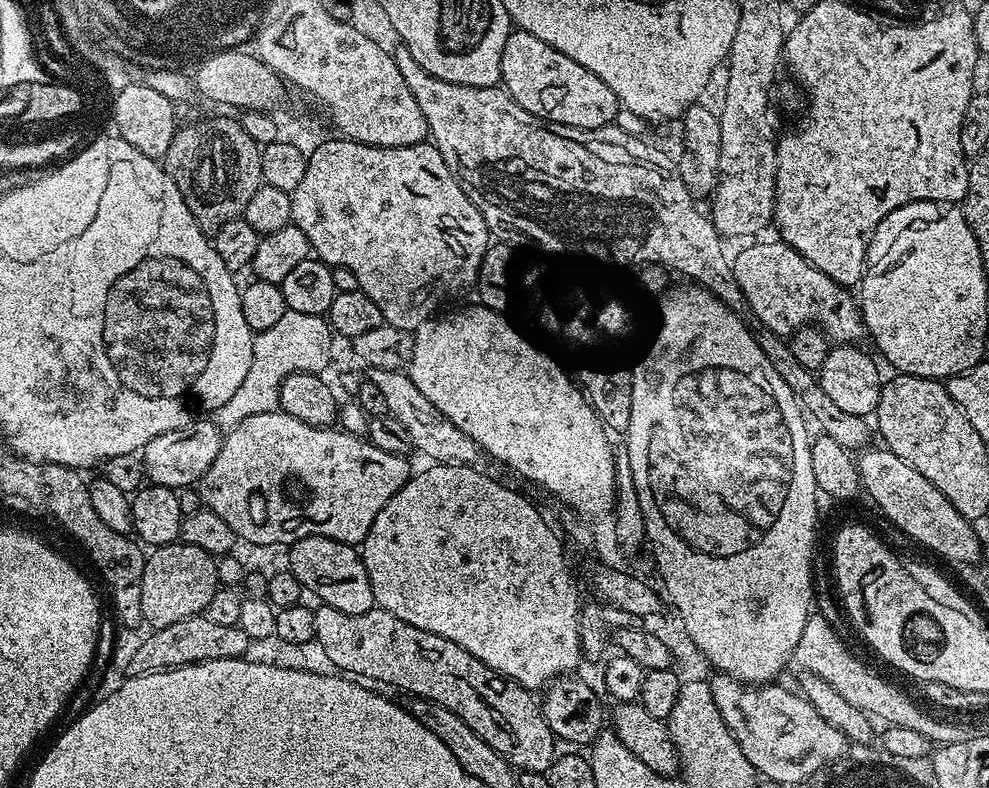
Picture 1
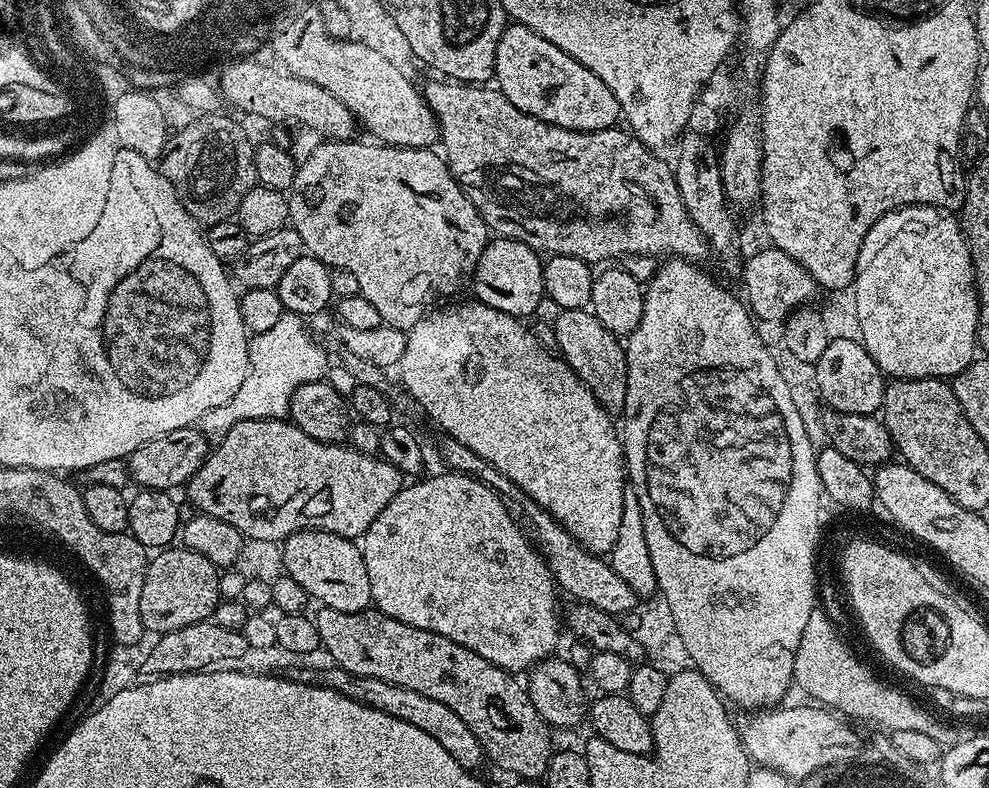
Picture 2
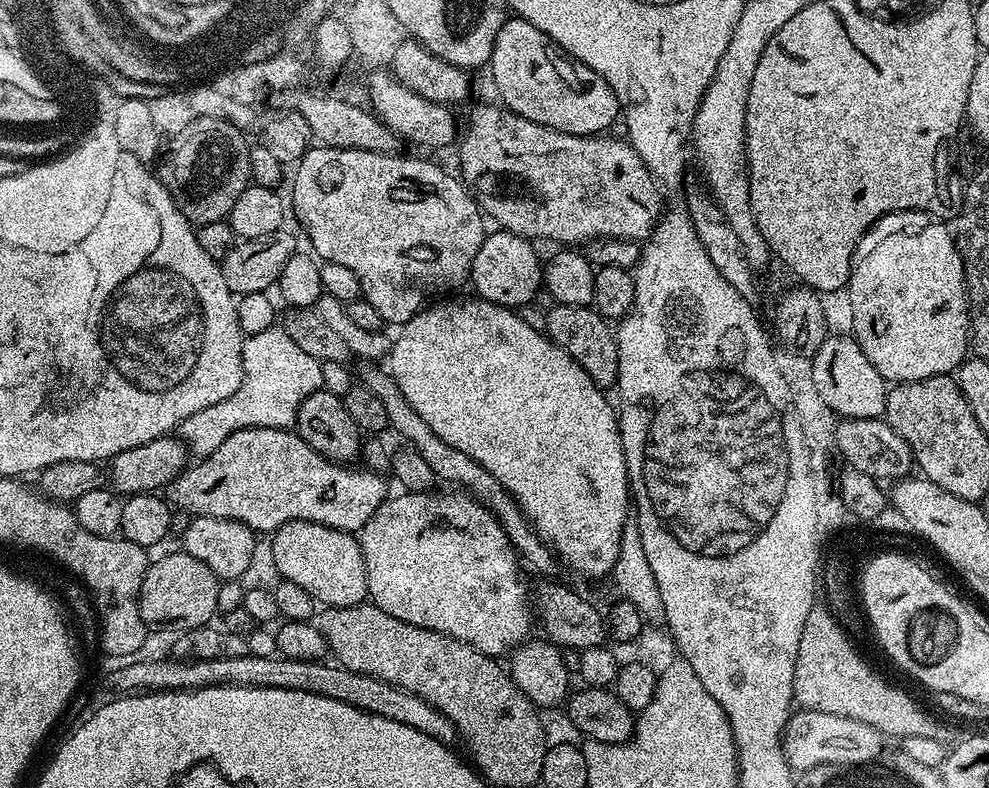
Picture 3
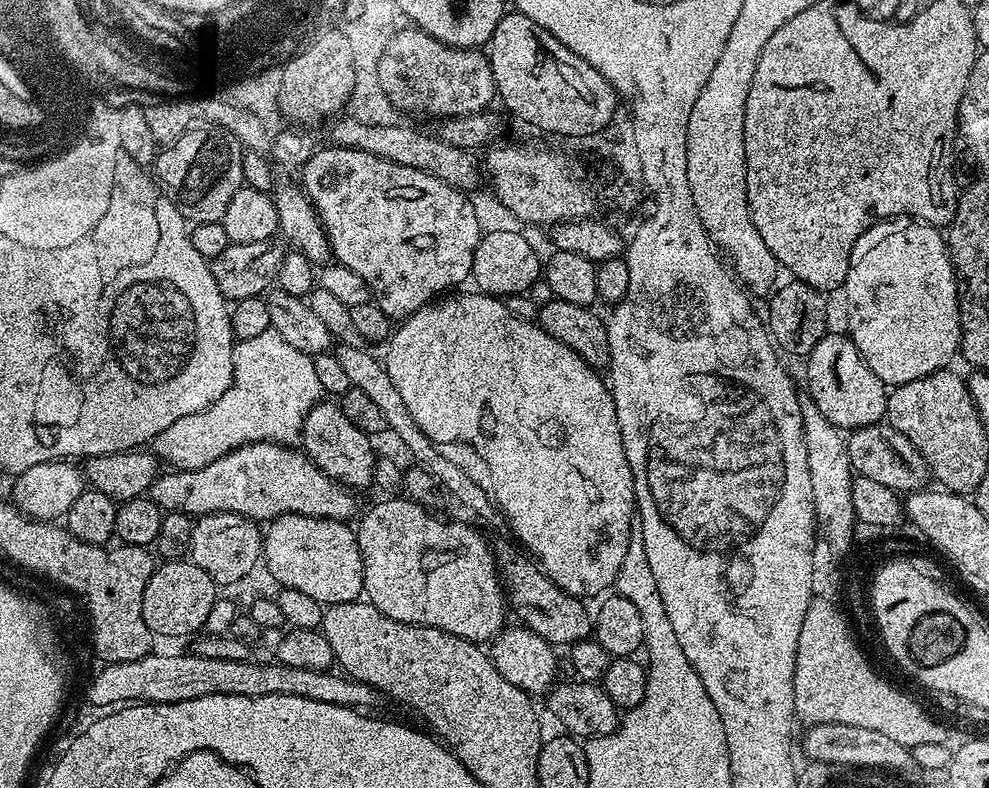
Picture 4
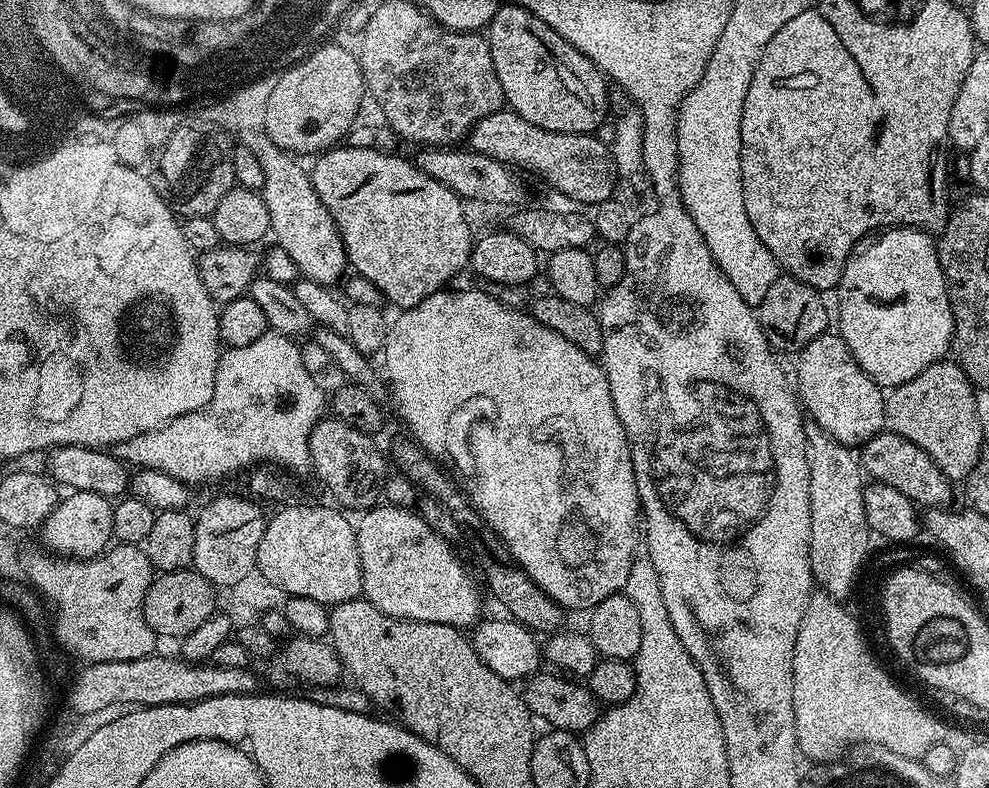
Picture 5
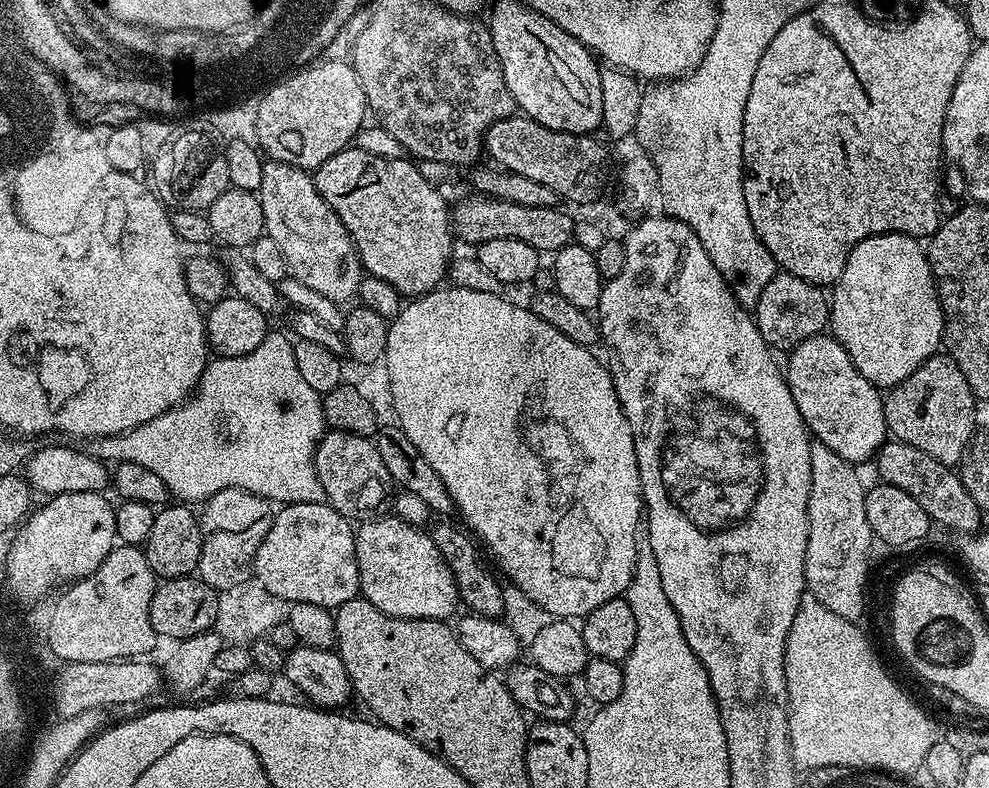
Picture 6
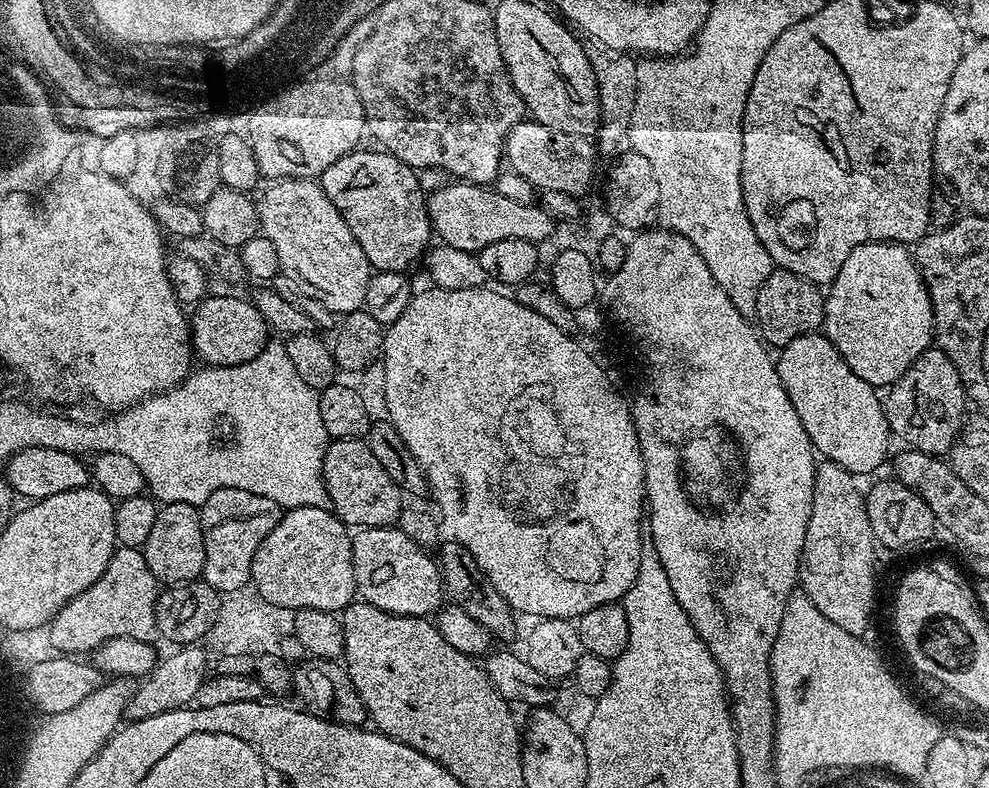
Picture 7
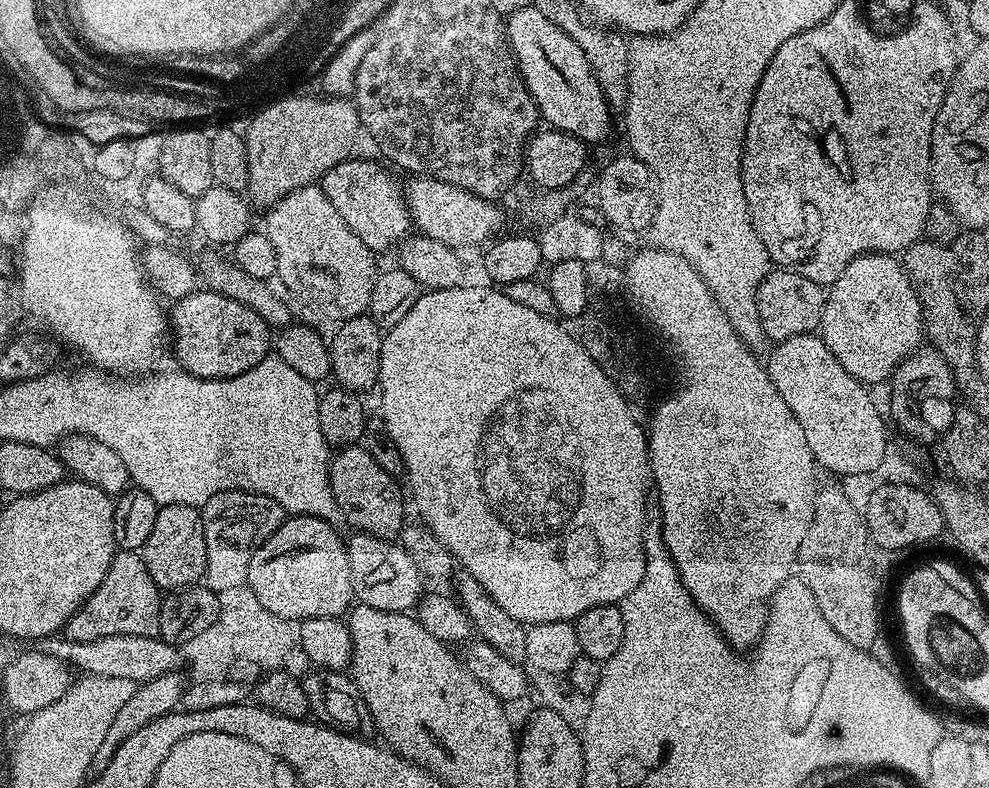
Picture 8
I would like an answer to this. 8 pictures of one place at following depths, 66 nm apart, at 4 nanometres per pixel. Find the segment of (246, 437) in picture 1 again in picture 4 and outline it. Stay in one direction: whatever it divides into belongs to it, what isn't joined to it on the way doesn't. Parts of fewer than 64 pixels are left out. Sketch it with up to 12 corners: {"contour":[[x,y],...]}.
{"contour":[[265,440],[148,487],[160,511],[351,521],[353,489]]}

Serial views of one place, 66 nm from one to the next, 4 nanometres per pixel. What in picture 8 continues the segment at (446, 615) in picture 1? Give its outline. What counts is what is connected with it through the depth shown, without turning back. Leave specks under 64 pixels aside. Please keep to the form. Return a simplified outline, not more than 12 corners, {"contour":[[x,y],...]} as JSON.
{"contour":[[347,537],[353,597],[411,613],[426,580],[396,540]]}

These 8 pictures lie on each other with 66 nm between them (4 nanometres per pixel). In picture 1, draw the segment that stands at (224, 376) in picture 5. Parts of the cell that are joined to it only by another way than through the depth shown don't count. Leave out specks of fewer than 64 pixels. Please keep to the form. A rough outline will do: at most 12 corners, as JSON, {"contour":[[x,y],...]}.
{"contour":[[287,312],[252,337],[250,371],[218,406],[221,430],[274,412],[280,384],[323,373],[330,325]]}

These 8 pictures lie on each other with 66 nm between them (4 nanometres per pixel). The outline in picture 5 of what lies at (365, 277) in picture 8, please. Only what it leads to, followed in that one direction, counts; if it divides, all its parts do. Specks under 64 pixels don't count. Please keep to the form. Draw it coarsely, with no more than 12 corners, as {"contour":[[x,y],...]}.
{"contour":[[272,85],[239,89],[239,143],[262,166],[270,232],[303,279],[350,268],[309,169],[262,127]]}

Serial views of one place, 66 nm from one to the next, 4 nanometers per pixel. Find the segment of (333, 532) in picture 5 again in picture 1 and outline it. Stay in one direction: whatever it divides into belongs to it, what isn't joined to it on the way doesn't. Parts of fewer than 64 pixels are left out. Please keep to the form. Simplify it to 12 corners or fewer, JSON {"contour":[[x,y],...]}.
{"contour":[[307,536],[288,553],[294,578],[346,614],[375,605],[353,545]]}

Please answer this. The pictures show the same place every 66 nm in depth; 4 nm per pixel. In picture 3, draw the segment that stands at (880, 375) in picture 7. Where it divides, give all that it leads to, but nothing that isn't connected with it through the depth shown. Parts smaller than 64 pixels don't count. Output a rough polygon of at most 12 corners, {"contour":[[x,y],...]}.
{"contour":[[891,212],[860,239],[851,335],[893,385],[970,352],[956,237]]}

